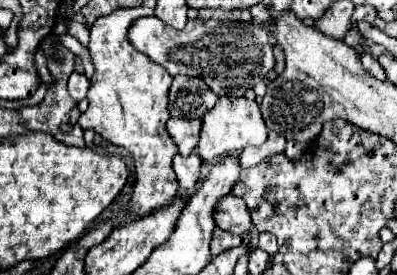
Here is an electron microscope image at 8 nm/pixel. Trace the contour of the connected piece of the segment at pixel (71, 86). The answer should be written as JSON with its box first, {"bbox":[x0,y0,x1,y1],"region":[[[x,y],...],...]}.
{"bbox":[68,72,90,102],"region":[[[80,72],[70,74],[70,78],[68,78],[68,92],[70,92],[70,96],[72,96],[76,102],[82,100],[82,98],[86,98],[88,86],[90,86],[90,82],[88,82],[88,78],[86,78],[84,74],[80,74]]]}

